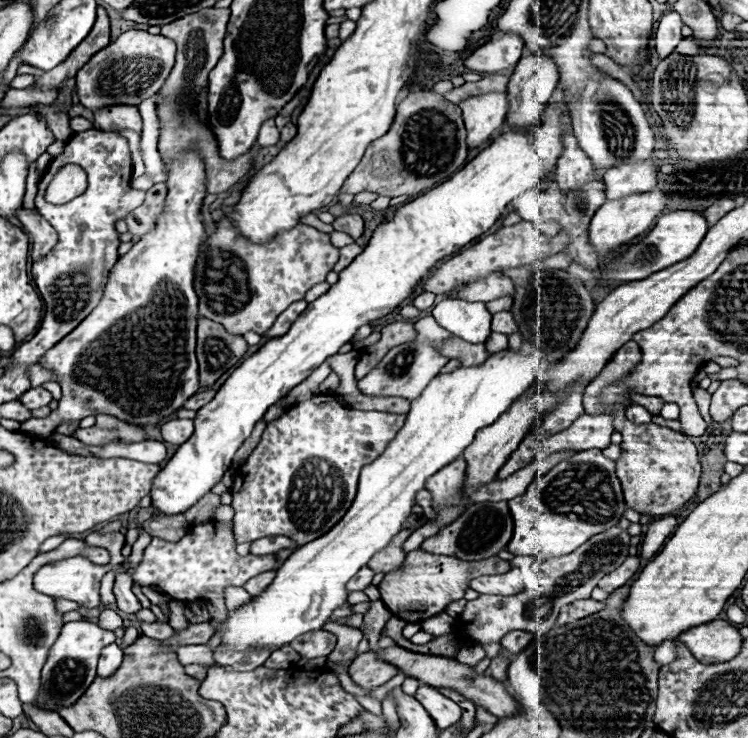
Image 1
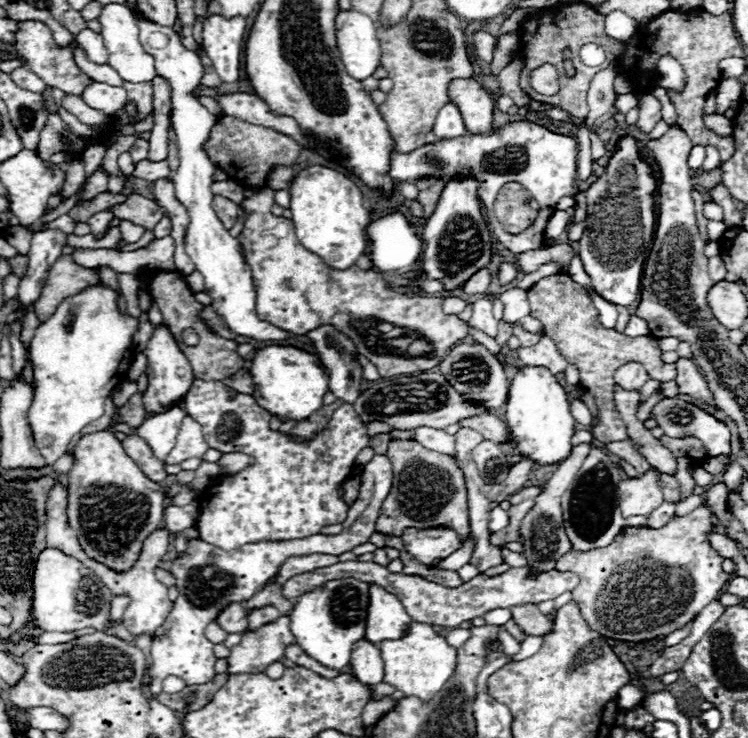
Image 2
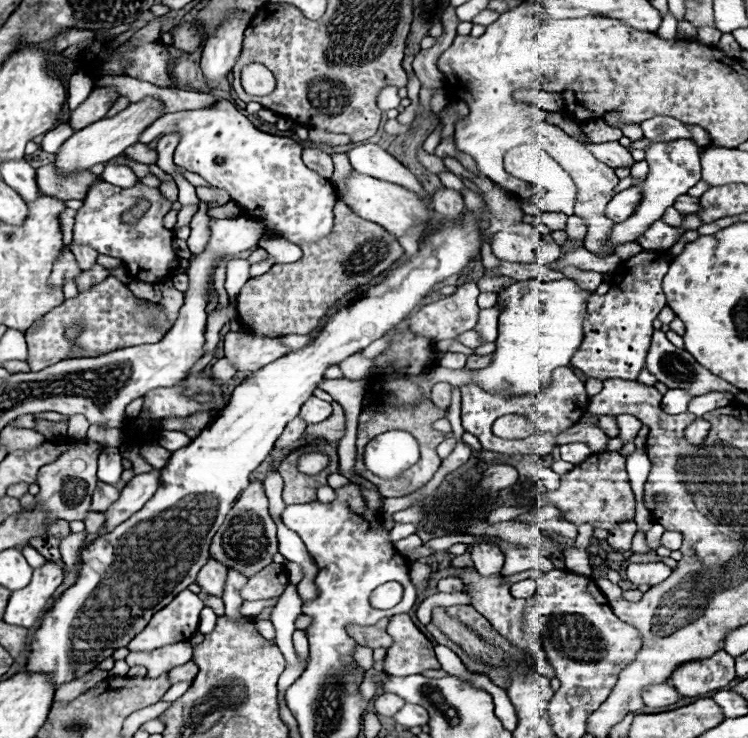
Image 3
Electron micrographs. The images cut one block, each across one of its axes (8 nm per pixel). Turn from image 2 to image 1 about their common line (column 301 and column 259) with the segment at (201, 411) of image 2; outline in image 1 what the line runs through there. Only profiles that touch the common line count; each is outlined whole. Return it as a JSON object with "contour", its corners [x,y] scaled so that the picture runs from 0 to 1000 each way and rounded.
{"contour":[[[422,537],[417,542],[409,542],[409,545],[401,545],[396,547],[393,553],[385,553],[374,566],[358,572],[353,588],[350,588],[350,596],[348,602],[340,607],[340,612],[332,618],[329,629],[321,634],[318,640],[318,648],[313,648],[313,656],[307,661],[310,667],[310,688],[316,691],[316,699],[313,699],[313,726],[316,726],[316,734],[340,734],[345,729],[353,729],[353,726],[385,726],[390,729],[396,737],[409,737],[414,732],[422,732],[428,729],[433,721],[439,721],[444,715],[444,710],[455,707],[455,702],[463,696],[463,691],[468,688],[473,672],[476,672],[476,661],[479,661],[479,645],[481,645],[481,637],[484,631],[495,629],[497,623],[503,623],[503,618],[508,618],[508,612],[513,612],[516,602],[529,591],[529,585],[537,580],[543,564],[540,561],[519,561],[519,558],[503,558],[503,556],[471,556],[465,550],[457,550],[447,537]]]}

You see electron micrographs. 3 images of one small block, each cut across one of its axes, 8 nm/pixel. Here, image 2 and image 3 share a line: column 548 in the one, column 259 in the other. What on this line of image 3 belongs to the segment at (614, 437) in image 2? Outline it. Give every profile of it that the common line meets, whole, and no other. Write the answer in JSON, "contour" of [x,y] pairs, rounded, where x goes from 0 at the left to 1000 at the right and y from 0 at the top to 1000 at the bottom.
{"contour":[[[460,274],[447,279],[447,306],[439,320],[401,331],[404,350],[393,358],[369,358],[356,371],[334,377],[316,404],[321,436],[329,436],[340,458],[372,458],[382,453],[422,453],[439,420],[465,396],[489,388],[497,377],[521,366],[540,344],[529,322],[505,304],[476,293]]]}

